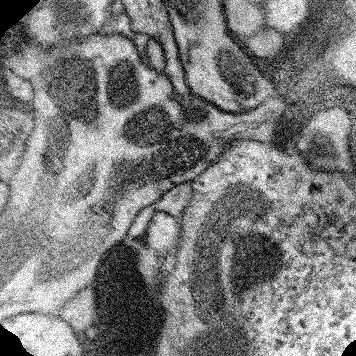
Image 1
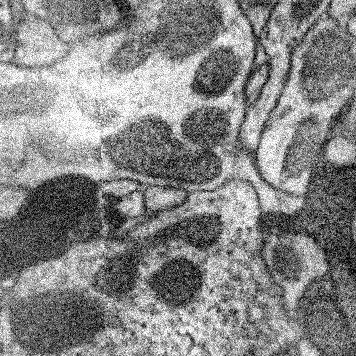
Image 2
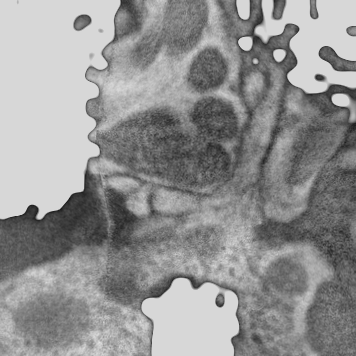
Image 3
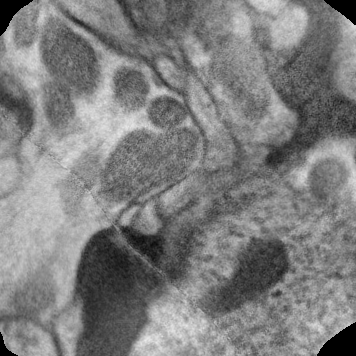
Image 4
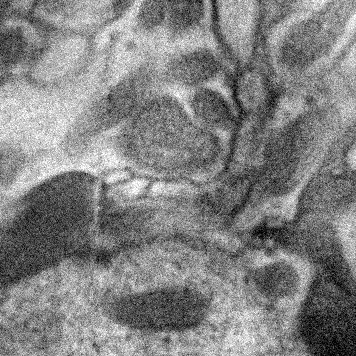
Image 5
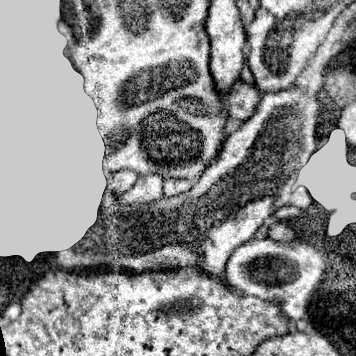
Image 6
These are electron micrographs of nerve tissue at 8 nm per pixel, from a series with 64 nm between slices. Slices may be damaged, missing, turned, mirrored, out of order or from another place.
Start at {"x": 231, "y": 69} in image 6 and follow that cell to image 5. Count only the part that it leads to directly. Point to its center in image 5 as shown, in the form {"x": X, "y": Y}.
{"x": 237, "y": 7}

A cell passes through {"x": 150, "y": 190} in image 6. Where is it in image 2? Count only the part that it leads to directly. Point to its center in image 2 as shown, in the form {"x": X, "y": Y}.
{"x": 132, "y": 206}

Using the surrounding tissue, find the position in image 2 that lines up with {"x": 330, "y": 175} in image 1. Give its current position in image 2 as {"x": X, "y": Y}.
{"x": 278, "y": 281}

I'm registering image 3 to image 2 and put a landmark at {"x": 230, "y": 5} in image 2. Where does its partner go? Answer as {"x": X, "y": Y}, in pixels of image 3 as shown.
{"x": 213, "y": 6}

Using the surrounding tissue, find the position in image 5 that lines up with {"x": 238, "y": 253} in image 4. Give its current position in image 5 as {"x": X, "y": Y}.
{"x": 162, "y": 281}

